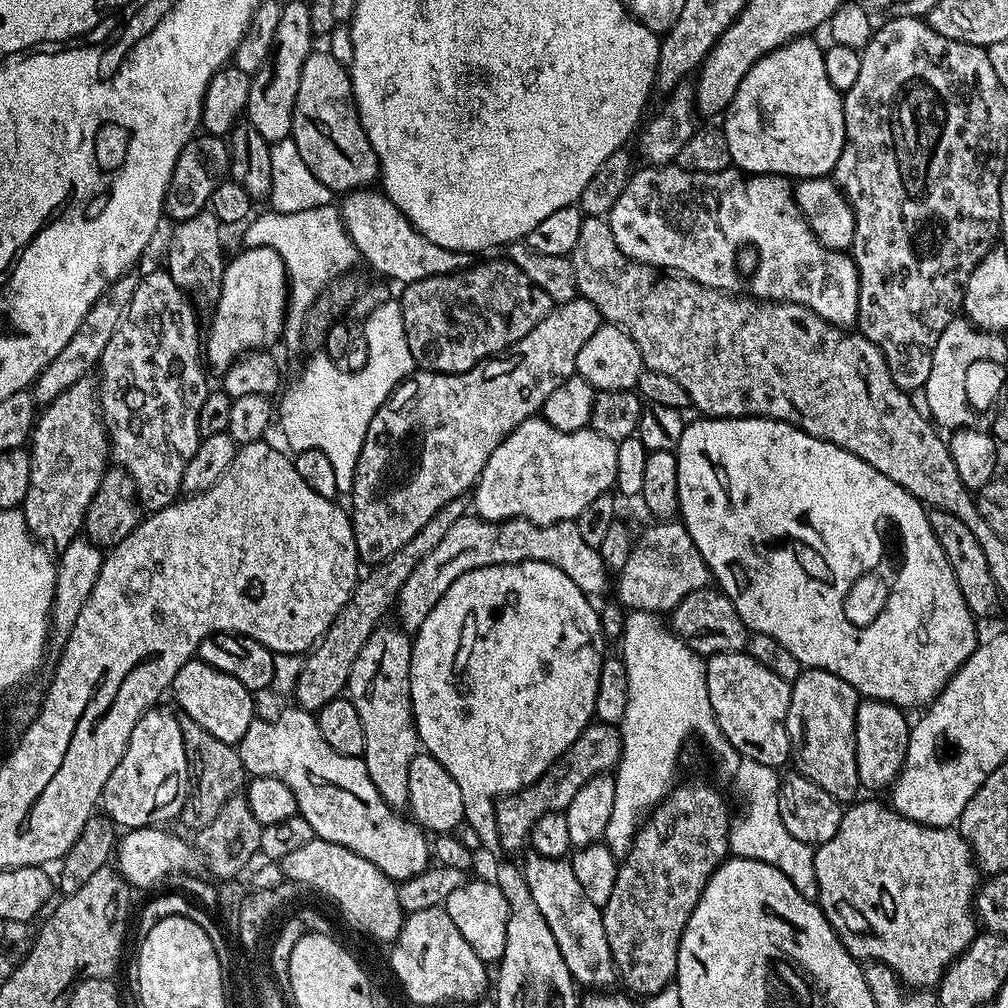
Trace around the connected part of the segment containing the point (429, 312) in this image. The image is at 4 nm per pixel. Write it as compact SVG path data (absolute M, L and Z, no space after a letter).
M507 258L484 260L481 264L461 268L459 272L422 278L413 284L403 285L404 293L398 296L402 310L402 322L406 326L406 342L410 342L410 354L421 369L430 372L465 372L475 364L481 364L509 348L514 342L526 338L544 315L552 311L552 299L546 290L534 286L518 266Z

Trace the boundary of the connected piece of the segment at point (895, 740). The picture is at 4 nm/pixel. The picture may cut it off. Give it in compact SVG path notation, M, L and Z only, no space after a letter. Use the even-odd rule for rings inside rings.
M861 699L856 711L856 765L861 789L887 789L900 773L908 745L908 729L905 709L887 700Z

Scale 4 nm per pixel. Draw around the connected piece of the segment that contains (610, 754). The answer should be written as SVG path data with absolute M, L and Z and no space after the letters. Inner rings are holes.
M599 722L588 724L586 730L582 730L582 734L578 734L575 742L554 763L548 765L546 774L542 774L530 786L526 786L522 790L518 790L514 794L510 794L496 801L497 826L501 840L501 849L504 852L516 852L520 847L525 847L528 844L528 835L534 826L534 822L538 822L538 818L542 818L542 814L563 812L565 808L570 806L570 802L574 799L574 794L577 794L578 790L586 786L592 778L596 775L611 773L620 761L621 754L622 738L620 737L620 730L617 725L601 724Z

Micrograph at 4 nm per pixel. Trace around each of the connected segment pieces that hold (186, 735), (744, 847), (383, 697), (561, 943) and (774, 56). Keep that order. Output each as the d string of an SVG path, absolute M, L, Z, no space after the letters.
M180 716L182 726L182 746L186 746L186 762L188 763L188 793L182 806L178 820L191 830L199 830L214 822L218 810L231 796L237 795L245 787L246 773L242 766L239 751L226 742L218 742L214 734L210 734L203 726L198 726L194 718Z
M741 759L735 776L731 777L730 780L730 784L736 787L736 792L740 795L740 816L733 815L731 817L728 825L728 847L733 857L741 856L747 860L766 862L770 866L782 870L782 874L786 874L786 878L790 878L790 882L794 882L794 890L798 890L798 894L802 894L802 898L816 900L813 845L794 838L794 834L790 834L790 830L786 830L786 826L782 826L782 818L778 814L778 794L780 793L781 779L781 773L777 769L762 766L762 762Z
M399 626L375 628L370 634L370 638L366 638L366 646L362 646L358 658L354 658L354 666L350 670L346 689L347 699L352 701L354 710L358 710L358 718L362 718L362 731L366 734L366 746L362 759L370 774L370 782L374 782L374 790L378 790L378 794L382 794L386 803L397 810L407 809L410 762L422 748L410 694L411 661L412 640L409 633Z
M529 855L529 860L522 864L522 871L526 883L528 883L530 894L533 895L534 903L542 912L546 925L554 934L554 940L561 950L562 959L569 967L569 974L572 975L577 985L585 984L588 990L604 990L617 983L616 964L610 954L610 944L606 942L606 930L602 926L601 905L590 902L582 890L582 882L574 878L574 870L567 859L555 860L545 856Z
M811 35L800 36L797 40L783 44L777 52L758 58L742 82L738 82L738 94L734 94L734 102L722 117L722 131L730 146L732 163L741 172L773 174L781 178L788 174L785 172L828 174L838 162L844 140L844 98L837 88L833 88L830 78L824 76L824 48L818 46L816 49L811 44L812 39Z

